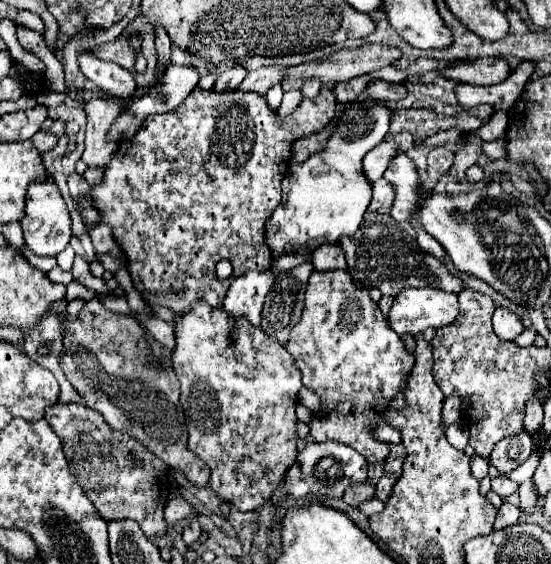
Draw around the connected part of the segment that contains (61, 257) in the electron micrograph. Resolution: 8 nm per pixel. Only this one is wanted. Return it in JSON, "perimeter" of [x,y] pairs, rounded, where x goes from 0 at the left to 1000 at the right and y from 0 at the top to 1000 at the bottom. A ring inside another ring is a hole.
{"perimeter":[[[122,436],[122,440],[118,440],[118,443],[111,443],[100,457],[103,457],[103,472],[111,472],[114,479],[129,479],[129,468],[132,468],[132,457],[136,457],[132,440],[129,440],[129,436]]]}

